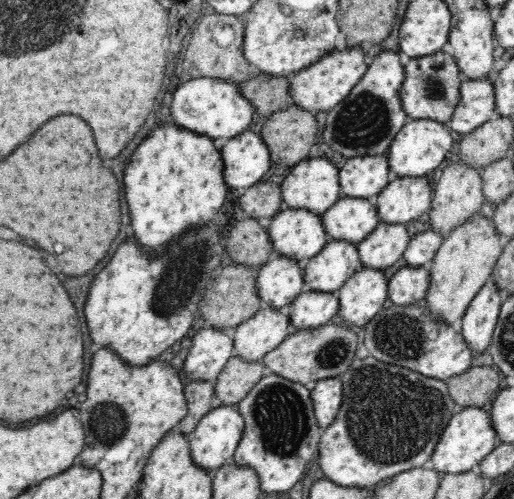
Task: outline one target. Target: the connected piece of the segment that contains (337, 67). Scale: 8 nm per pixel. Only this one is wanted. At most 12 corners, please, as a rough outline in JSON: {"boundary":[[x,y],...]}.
{"boundary":[[361,46],[295,73],[290,98],[311,113],[341,103],[367,71]]}

